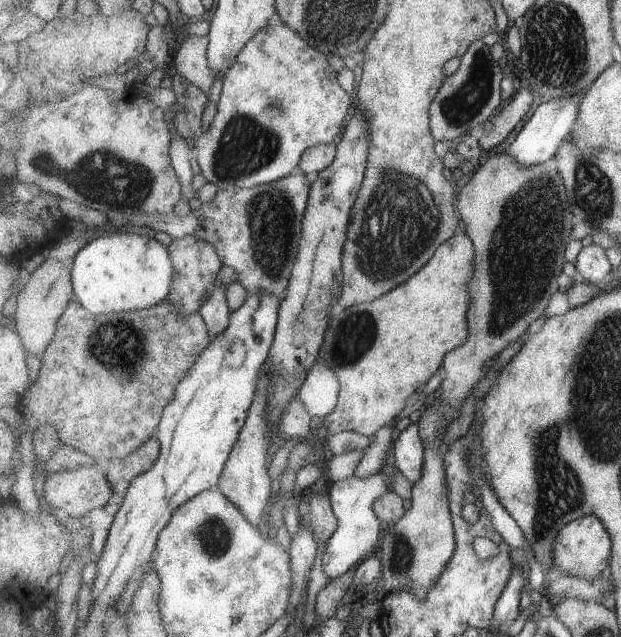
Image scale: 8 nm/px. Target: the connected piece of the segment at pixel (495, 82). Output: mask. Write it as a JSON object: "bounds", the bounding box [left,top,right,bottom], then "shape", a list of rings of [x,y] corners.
{"bounds":[431,40,503,144],"shape":[[[482,40],[474,41],[467,53],[460,57],[460,65],[454,74],[451,74],[438,96],[431,104],[431,129],[435,139],[444,139],[455,144],[469,129],[486,123],[492,117],[493,111],[501,105],[501,79],[503,69],[491,57],[491,46],[485,45]]]}

